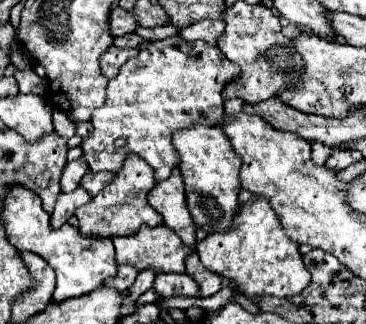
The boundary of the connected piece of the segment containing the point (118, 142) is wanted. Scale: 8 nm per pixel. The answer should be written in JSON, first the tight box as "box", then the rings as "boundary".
{"box":[82,37,240,181],"boundary":[[[168,37],[150,43],[150,47],[140,49],[140,55],[126,61],[120,73],[114,79],[110,79],[106,103],[98,107],[92,115],[94,131],[82,143],[90,171],[120,171],[124,159],[130,153],[134,153],[154,169],[158,181],[168,179],[172,171],[178,167],[178,153],[174,151],[172,145],[174,131],[180,131],[180,127],[192,127],[192,123],[202,123],[206,127],[218,125],[224,117],[222,89],[230,81],[238,79],[238,75],[240,67],[228,61],[216,45],[208,45],[204,41],[188,43],[178,37]]]}

